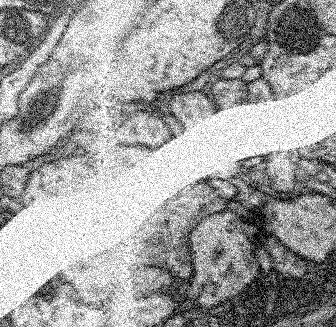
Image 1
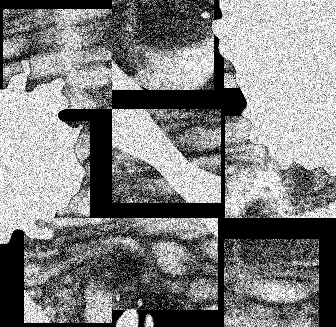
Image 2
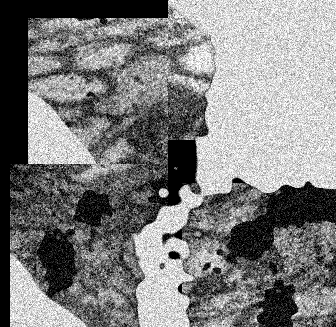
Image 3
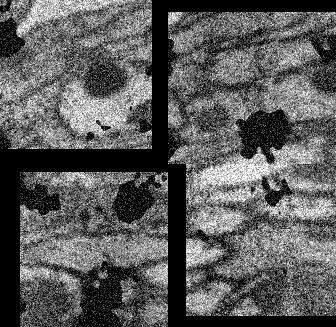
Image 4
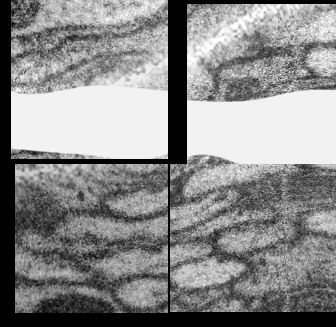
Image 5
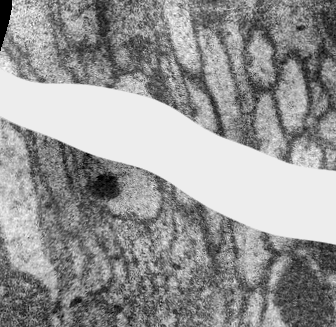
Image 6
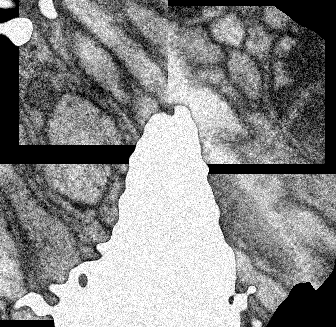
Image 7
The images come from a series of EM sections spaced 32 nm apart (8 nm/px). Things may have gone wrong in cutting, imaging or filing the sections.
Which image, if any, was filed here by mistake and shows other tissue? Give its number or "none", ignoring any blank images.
1

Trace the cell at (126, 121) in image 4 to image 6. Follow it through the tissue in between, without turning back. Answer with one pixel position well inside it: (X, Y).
(126, 185)

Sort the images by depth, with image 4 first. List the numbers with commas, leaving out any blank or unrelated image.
4, 3, 6, 2, 5, 7

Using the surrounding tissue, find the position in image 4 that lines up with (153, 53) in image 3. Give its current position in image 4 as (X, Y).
(272, 221)

